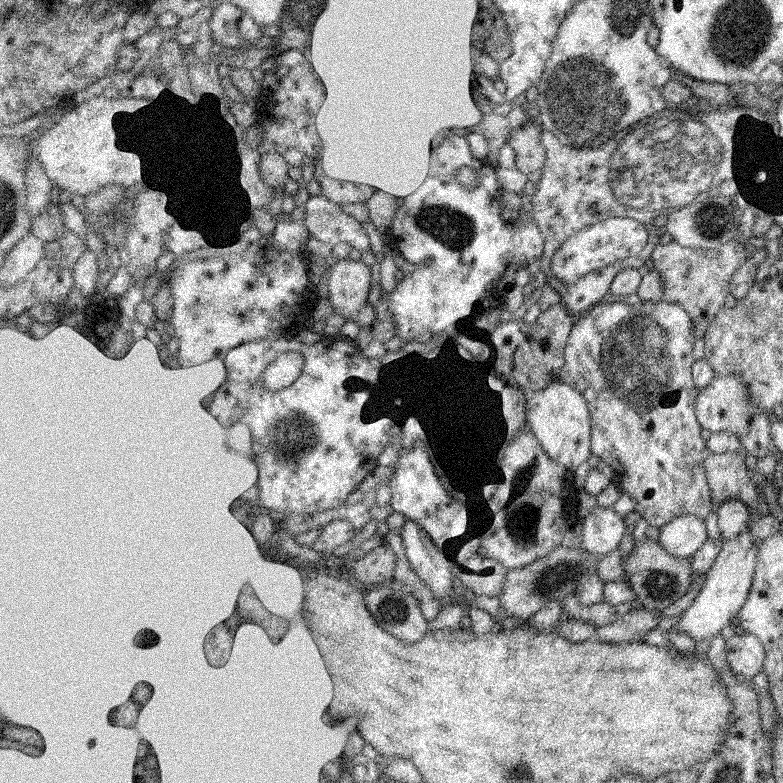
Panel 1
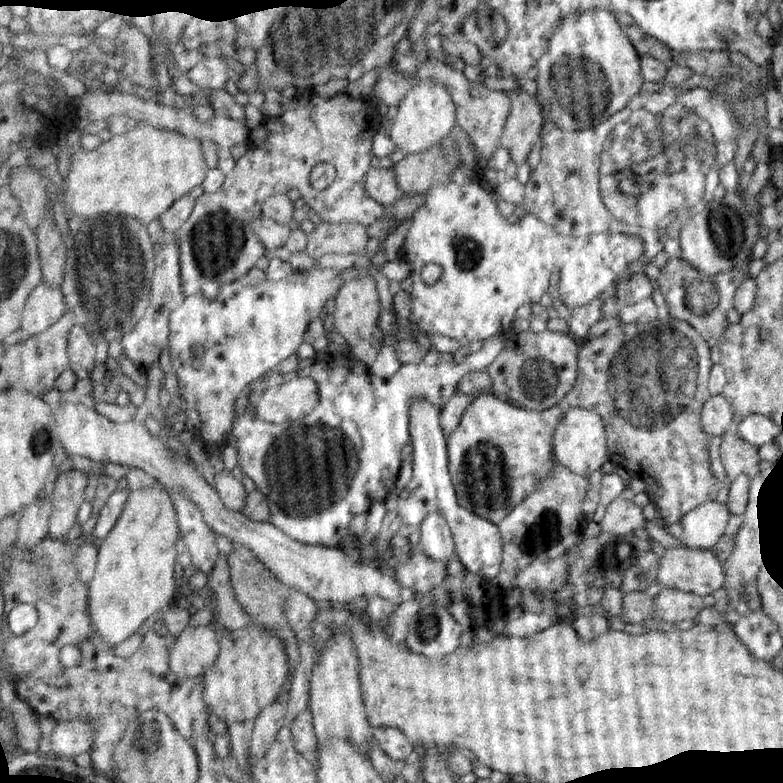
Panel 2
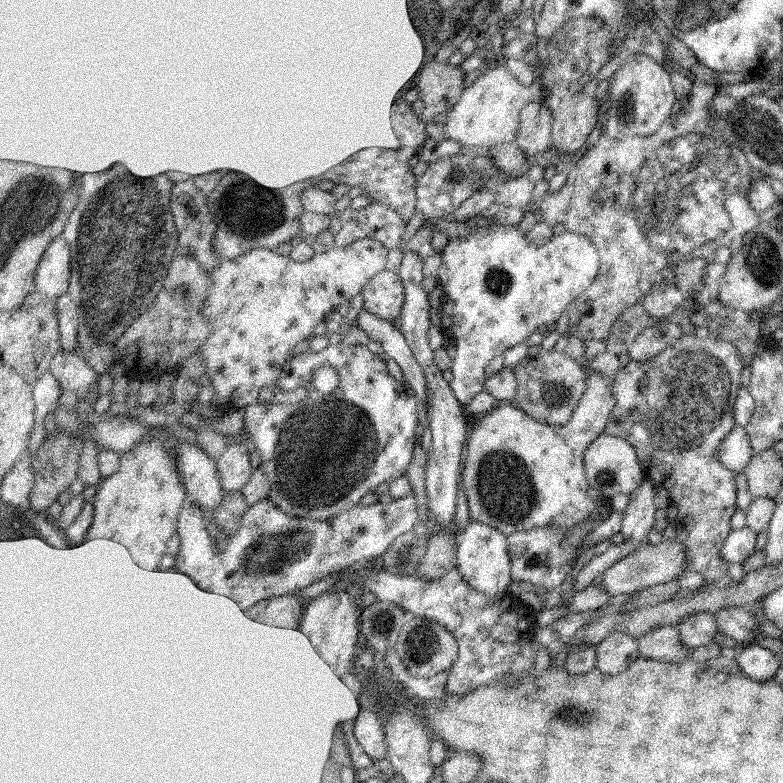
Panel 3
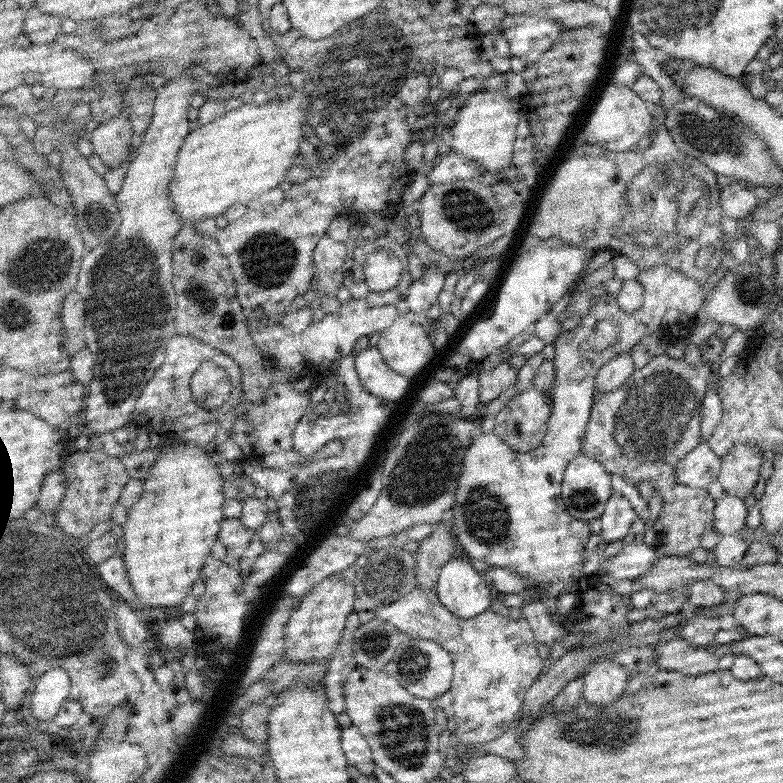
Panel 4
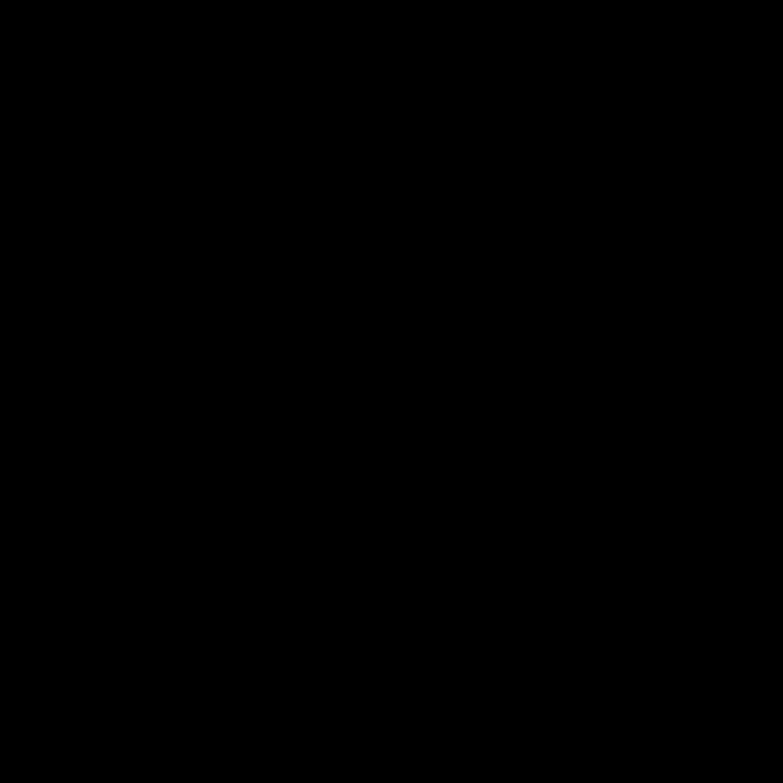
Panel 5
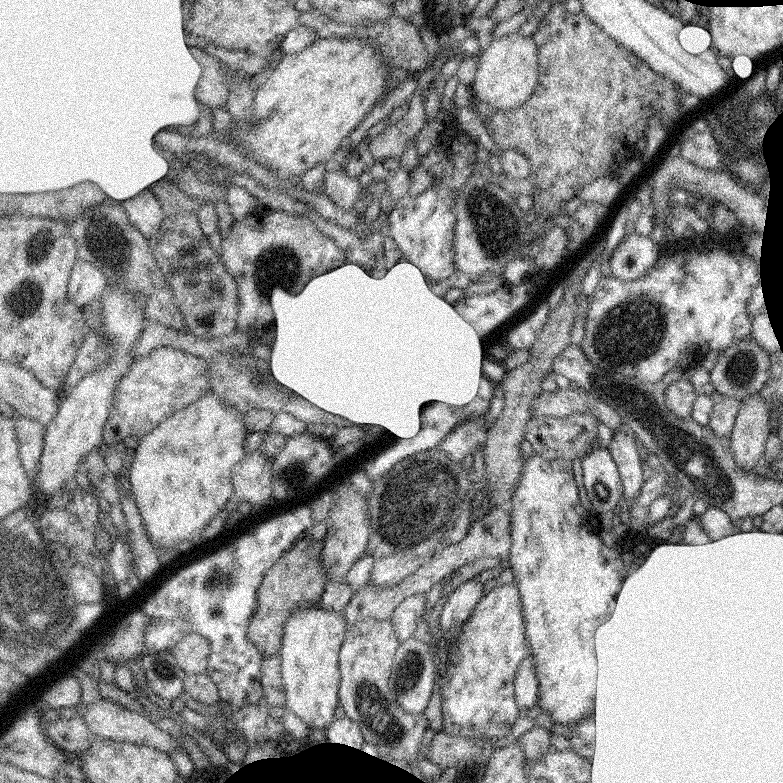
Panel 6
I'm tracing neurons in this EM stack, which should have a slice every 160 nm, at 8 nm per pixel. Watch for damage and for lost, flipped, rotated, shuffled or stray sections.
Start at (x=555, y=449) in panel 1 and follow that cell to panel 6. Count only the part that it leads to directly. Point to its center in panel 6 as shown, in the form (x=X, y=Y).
(x=602, y=479)

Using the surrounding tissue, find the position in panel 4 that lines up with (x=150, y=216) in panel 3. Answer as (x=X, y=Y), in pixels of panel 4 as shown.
(x=157, y=274)

